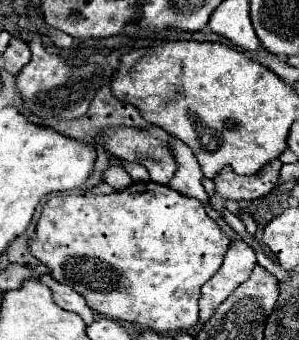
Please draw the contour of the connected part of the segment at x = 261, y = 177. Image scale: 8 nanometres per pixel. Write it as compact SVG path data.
M281 160L269 162L253 176L239 176L231 172L231 168L221 168L221 172L213 178L217 188L217 196L213 196L213 206L219 210L223 208L225 200L241 202L269 194L279 180L279 168L281 168Z

